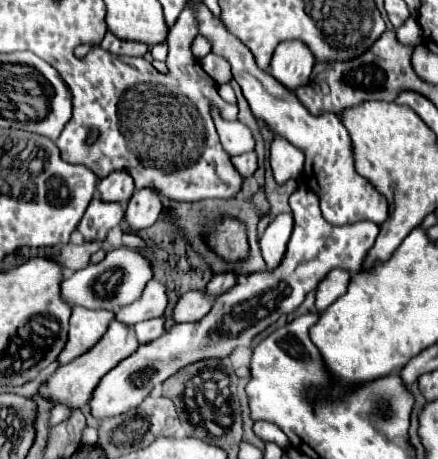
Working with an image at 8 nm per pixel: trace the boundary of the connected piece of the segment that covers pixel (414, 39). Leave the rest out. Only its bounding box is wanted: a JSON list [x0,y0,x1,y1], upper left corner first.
[396,17,422,45]

